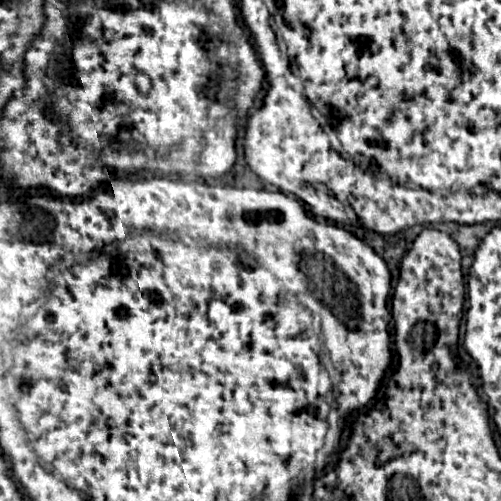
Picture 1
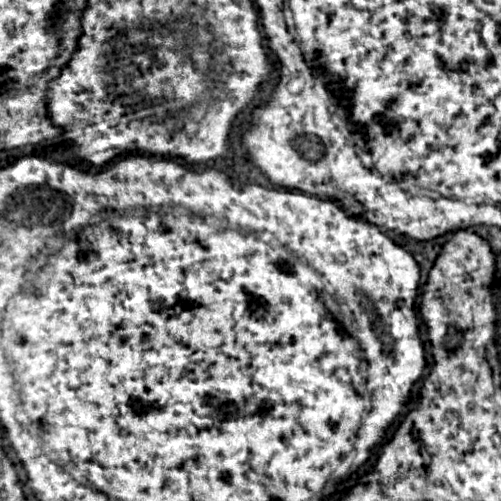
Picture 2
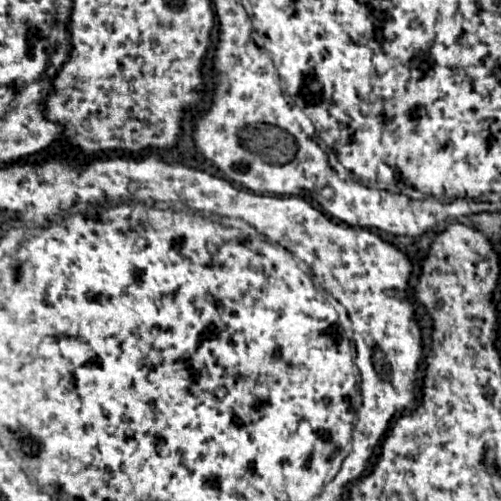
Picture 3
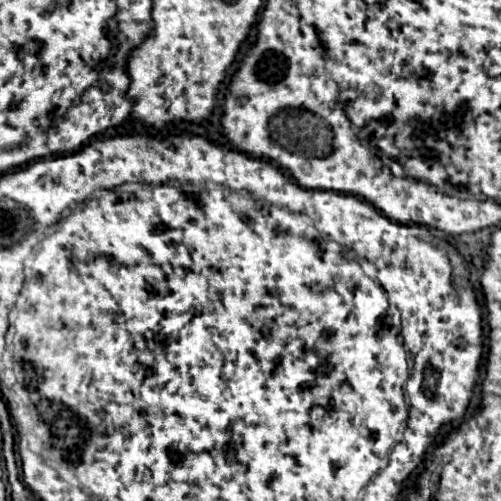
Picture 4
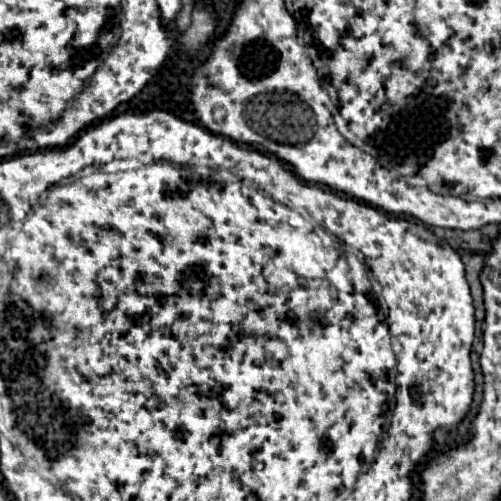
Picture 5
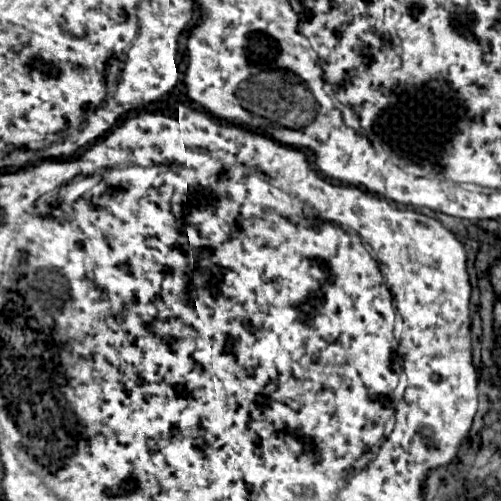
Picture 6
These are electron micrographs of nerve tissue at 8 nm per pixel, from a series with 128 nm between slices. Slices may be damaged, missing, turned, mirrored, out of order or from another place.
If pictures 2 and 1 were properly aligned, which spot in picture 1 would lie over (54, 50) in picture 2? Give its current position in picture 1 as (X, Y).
(38, 67)

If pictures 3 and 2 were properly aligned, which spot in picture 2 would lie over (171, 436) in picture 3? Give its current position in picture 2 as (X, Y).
(188, 428)

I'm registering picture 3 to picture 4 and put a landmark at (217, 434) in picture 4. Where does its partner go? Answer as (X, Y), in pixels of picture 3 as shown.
(177, 440)

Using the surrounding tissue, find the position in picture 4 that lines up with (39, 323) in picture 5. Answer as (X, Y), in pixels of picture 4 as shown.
(60, 332)

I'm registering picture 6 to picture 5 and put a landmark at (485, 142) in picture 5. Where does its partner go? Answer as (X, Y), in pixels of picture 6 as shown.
(483, 133)

